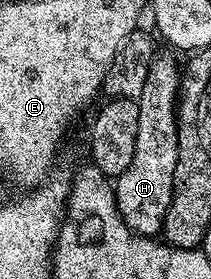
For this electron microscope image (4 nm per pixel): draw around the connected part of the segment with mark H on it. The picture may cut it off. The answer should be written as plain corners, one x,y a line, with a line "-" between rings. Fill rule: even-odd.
160,51
152,60
149,68
149,78
137,97
139,113
137,114
137,146
133,146
133,162
125,166
125,170
114,177
113,187
115,201
121,218
131,227
136,236
158,237
163,230
163,219
169,210
170,199
173,198
174,171
178,160
178,118
176,103
180,87
181,64
170,56
170,51

